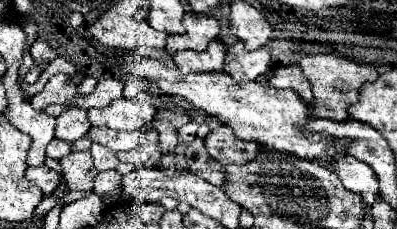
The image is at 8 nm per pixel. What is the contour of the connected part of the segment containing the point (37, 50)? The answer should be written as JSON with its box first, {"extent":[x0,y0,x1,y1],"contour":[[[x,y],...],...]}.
{"extent":[27,38,57,82],"contour":[[[39,38],[33,42],[33,46],[29,48],[29,52],[31,52],[33,60],[35,60],[35,68],[29,72],[27,82],[35,82],[39,78],[39,74],[43,72],[43,66],[45,66],[43,62],[51,62],[57,56],[57,52],[47,42],[43,42]]]}

